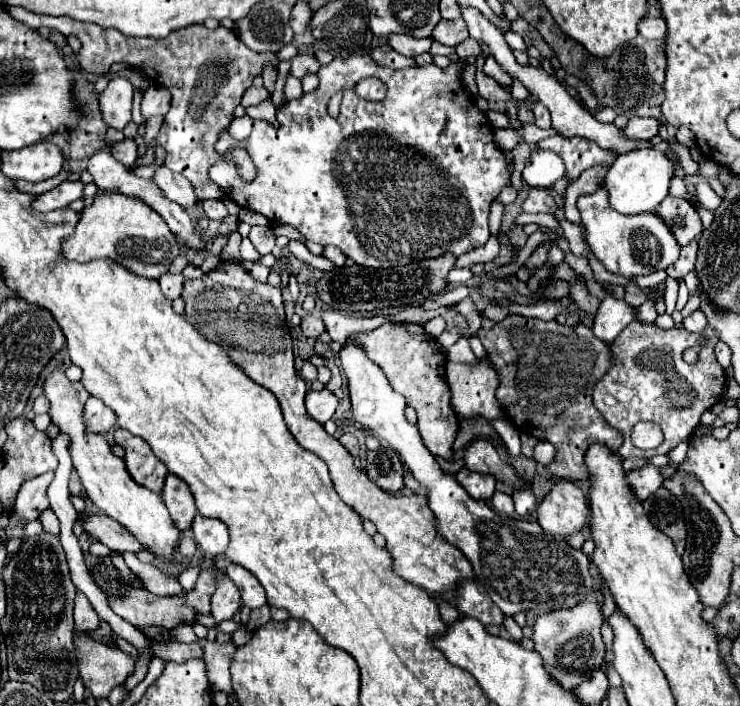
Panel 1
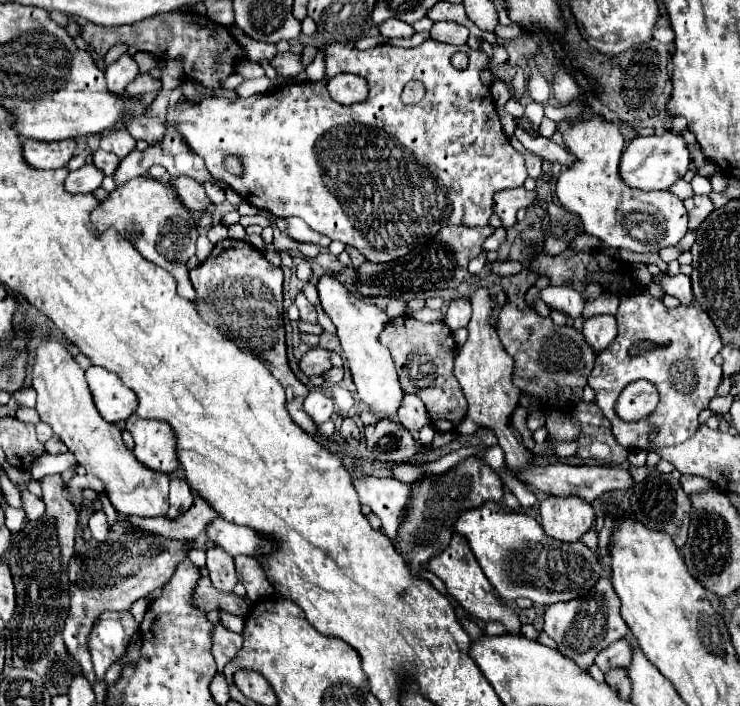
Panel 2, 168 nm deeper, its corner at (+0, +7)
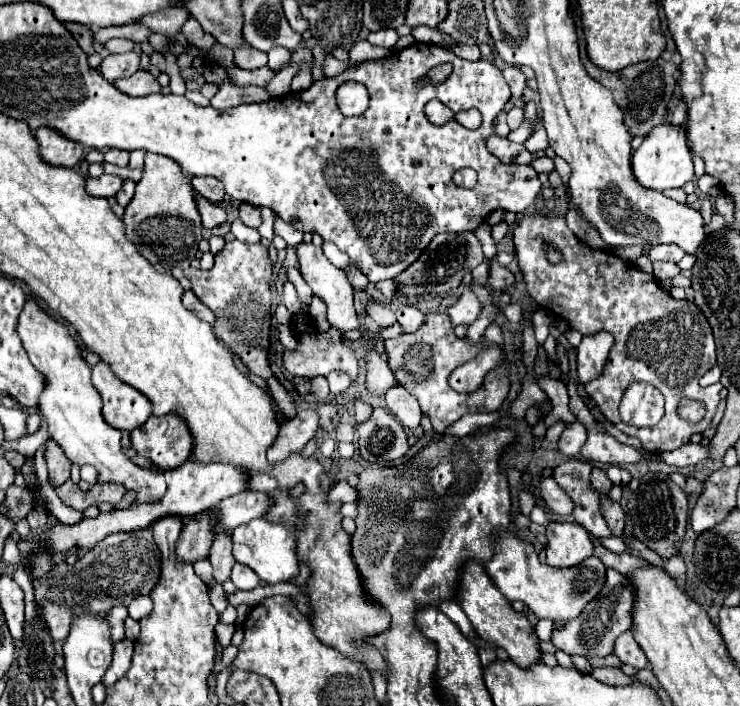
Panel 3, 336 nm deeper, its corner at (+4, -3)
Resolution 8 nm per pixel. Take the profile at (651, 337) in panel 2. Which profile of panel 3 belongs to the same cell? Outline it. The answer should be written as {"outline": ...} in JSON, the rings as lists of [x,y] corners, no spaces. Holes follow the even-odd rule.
{"outline":[[[525,216],[515,228],[513,240],[527,292],[541,308],[567,320],[567,324],[583,336],[601,330],[615,336],[615,344],[601,376],[585,384],[587,394],[597,402],[605,420],[617,426],[623,434],[639,438],[643,448],[653,454],[681,448],[691,442],[691,434],[709,428],[719,404],[721,384],[711,384],[707,388],[699,386],[699,378],[715,364],[715,342],[707,318],[693,302],[673,300],[671,294],[655,284],[651,274],[639,272],[619,256],[611,252],[607,254],[607,250],[589,248],[575,238],[563,216]],[[545,244],[561,252],[563,258],[559,264],[547,260]],[[633,382],[649,382],[665,396],[665,416],[653,428],[633,428],[619,418],[619,398]],[[683,398],[705,406],[703,420],[687,422],[679,416],[677,410]]]}

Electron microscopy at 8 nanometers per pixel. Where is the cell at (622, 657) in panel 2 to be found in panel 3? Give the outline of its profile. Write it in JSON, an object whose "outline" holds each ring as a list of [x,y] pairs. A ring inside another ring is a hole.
{"outline":[[[627,630],[625,634],[621,634],[615,642],[615,656],[623,662],[633,666],[635,670],[641,670],[647,666],[647,658],[643,654],[643,650],[639,648],[639,644],[633,640],[633,632]]]}

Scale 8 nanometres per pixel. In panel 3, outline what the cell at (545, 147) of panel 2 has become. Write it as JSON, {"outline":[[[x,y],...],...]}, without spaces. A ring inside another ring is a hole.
{"outline":[[[493,134],[487,140],[487,148],[505,164],[531,164],[533,162],[533,154],[523,144],[515,144],[509,138],[501,138]]]}

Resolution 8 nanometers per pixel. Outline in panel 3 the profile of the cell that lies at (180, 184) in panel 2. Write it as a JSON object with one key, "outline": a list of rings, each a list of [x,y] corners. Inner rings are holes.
{"outline":[[[195,194],[195,198],[197,198],[197,208],[199,208],[199,212],[201,212],[201,220],[203,220],[203,226],[205,226],[205,228],[215,228],[215,226],[219,226],[219,224],[225,222],[227,212],[225,212],[223,206],[211,204],[209,200],[205,200],[205,198],[199,196],[199,194]]]}

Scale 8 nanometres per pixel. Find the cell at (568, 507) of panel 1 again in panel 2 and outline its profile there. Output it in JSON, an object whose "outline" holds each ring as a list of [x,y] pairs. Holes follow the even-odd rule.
{"outline":[[[545,498],[541,502],[541,524],[549,538],[561,542],[579,542],[591,530],[595,512],[577,498]]]}

